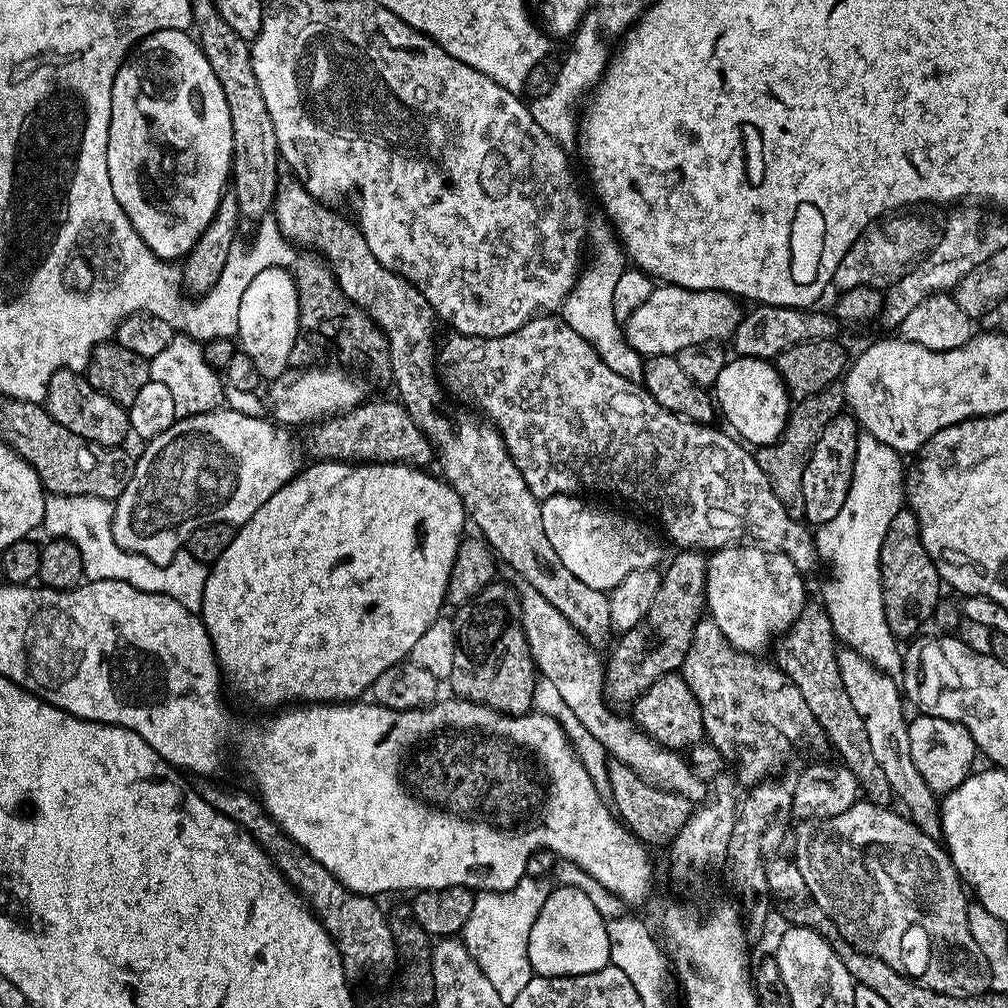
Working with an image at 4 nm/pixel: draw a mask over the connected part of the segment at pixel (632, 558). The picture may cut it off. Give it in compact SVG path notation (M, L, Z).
M576 494L545 496L540 506L542 530L548 545L554 554L558 554L562 566L578 578L578 582L586 582L586 586L608 594L618 586L618 582L622 582L622 578L626 578L626 574L659 565L660 555L664 552L659 535L656 537L646 525L639 524L632 516L595 508L580 498Z

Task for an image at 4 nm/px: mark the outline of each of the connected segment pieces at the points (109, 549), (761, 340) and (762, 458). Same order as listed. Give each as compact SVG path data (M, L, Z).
M49 495L44 501L45 521L56 520L55 535L61 540L74 542L82 554L84 574L88 580L113 580L126 582L140 592L153 592L174 598L186 606L186 610L199 613L202 598L206 590L208 568L198 558L186 550L176 553L170 563L155 564L150 558L122 550L114 542L112 533L113 501L103 500L97 496L54 496Z
M761 304L753 309L753 312L743 313L735 334L730 337L730 345L732 344L736 356L772 362L783 352L790 350L790 346L798 346L811 340L831 340L841 335L841 321L829 313L827 316L812 308L779 308L773 304Z
M834 383L826 390L818 390L818 394L810 394L804 400L796 400L791 405L784 432L772 444L755 449L754 455L758 466L762 466L762 474L770 482L778 502L786 506L786 514L795 520L804 520L804 499L802 498L802 474L806 474L806 466L810 462L810 454L822 438L822 430L835 416L845 411L846 401L843 387Z

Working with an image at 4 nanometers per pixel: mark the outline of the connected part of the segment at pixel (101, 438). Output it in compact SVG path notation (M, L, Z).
M60 368L50 378L48 393L42 403L48 409L50 418L58 422L58 426L66 426L70 434L78 434L78 438L89 440L92 444L119 448L125 443L124 439L129 439L128 410L118 402L106 398L106 394L94 390L87 375Z

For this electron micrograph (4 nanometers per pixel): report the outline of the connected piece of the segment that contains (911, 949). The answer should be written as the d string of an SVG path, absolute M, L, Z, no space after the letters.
M858 802L850 810L842 810L842 814L801 823L794 863L802 872L807 895L818 902L830 922L838 926L838 934L852 948L867 956L882 958L886 966L925 984L930 990L955 996L981 996L989 991L990 973L966 922L970 900L965 885L943 843L927 836L907 815L892 810L888 806Z

